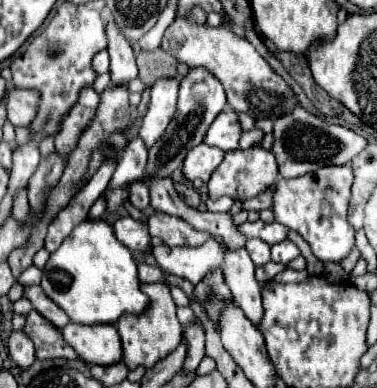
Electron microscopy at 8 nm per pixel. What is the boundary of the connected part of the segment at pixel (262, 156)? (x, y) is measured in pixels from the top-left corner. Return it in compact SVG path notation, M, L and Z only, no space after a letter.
M235 149L235 151L227 151L223 163L215 169L215 173L211 175L207 187L209 187L209 197L211 199L219 199L223 195L235 199L235 201L245 201L245 199L253 199L259 193L267 191L269 187L273 187L273 183L277 181L279 171L277 171L277 163L273 159L273 155L269 155L267 149Z

